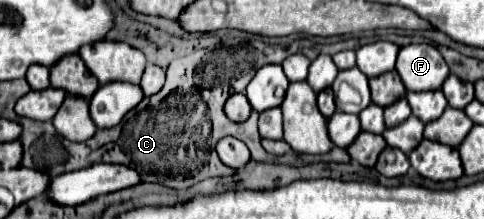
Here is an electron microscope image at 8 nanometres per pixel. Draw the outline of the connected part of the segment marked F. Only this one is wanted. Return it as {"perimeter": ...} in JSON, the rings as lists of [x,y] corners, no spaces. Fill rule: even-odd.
{"perimeter":[[[408,44],[400,48],[396,70],[406,84],[406,90],[434,90],[440,88],[450,74],[442,54],[432,44]]]}

